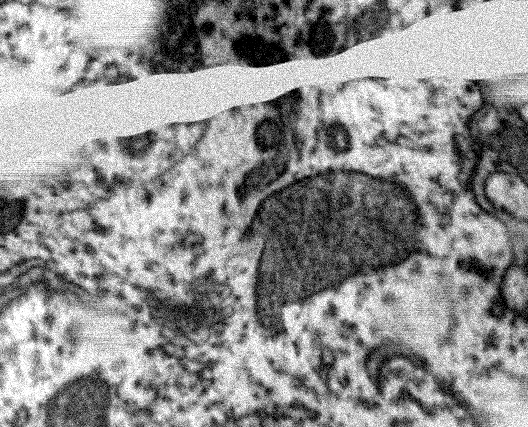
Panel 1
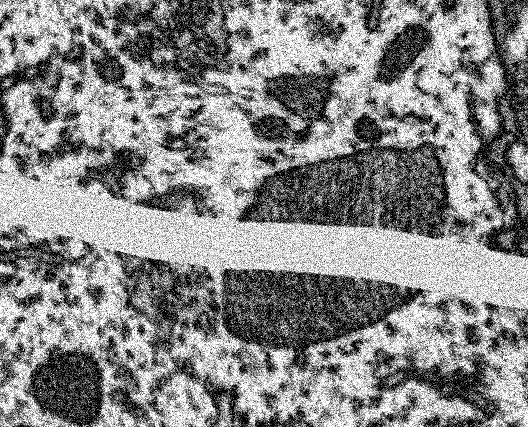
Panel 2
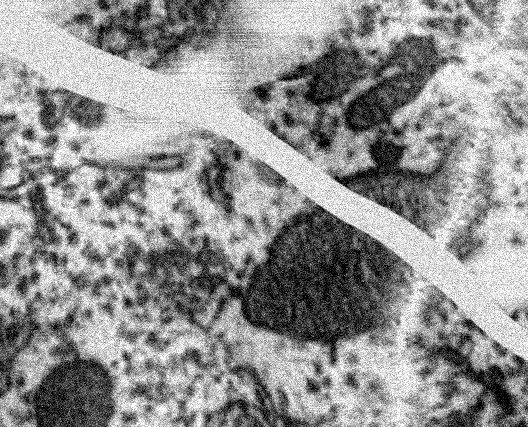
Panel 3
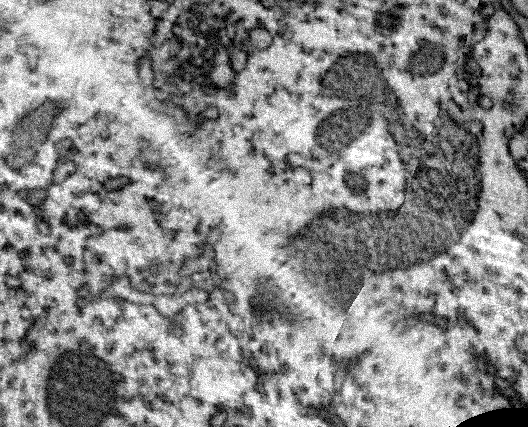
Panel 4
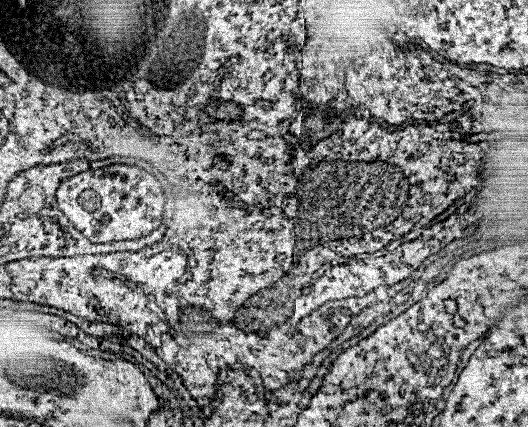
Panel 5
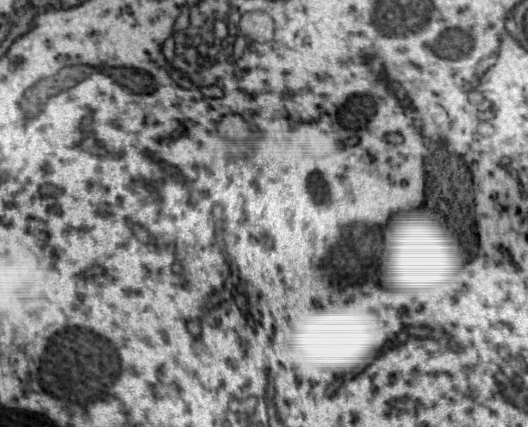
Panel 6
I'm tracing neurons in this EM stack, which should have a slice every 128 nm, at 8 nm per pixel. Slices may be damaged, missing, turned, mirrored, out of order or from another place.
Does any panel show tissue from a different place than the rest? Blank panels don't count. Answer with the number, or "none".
5

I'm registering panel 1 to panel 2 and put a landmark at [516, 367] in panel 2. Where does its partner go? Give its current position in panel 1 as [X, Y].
[513, 379]

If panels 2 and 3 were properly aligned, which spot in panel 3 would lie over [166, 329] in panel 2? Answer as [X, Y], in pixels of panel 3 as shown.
[180, 320]

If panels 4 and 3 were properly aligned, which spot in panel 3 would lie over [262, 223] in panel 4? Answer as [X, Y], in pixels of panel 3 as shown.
[287, 224]

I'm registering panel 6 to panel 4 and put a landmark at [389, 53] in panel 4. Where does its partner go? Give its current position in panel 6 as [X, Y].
[399, 41]

